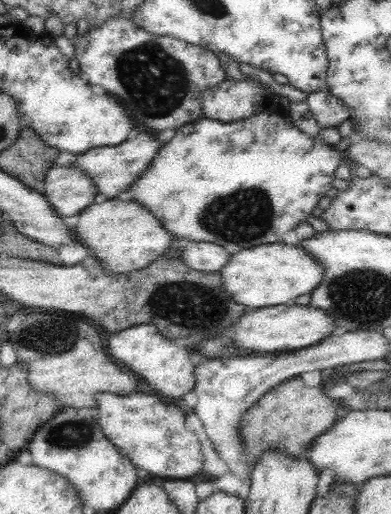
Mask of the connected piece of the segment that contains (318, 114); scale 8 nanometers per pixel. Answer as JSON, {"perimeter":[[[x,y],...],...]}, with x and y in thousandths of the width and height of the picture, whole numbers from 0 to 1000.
{"perimeter":[[[806,177],[785,189],[785,208],[801,232],[811,235],[811,247],[862,247],[882,232],[893,232],[893,212],[847,181],[836,177]]]}

